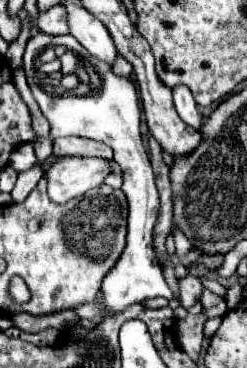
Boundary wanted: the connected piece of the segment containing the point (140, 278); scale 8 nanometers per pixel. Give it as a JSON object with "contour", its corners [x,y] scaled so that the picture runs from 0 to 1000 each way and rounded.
{"contour":[[[150,92],[142,103],[126,103],[109,114],[93,190],[109,207],[109,228],[142,261],[142,277],[158,283],[182,321],[206,332],[206,370],[198,375],[223,380],[247,370],[312,370],[441,391],[466,413],[466,440],[482,446],[482,457],[498,467],[498,511],[490,516],[506,522],[514,549],[522,549],[522,609],[514,609],[506,679],[490,685],[490,701],[466,712],[457,734],[441,734],[441,745],[413,764],[409,793],[425,804],[433,837],[441,842],[498,842],[547,821],[579,821],[579,815],[628,810],[628,804],[709,815],[709,793],[676,777],[676,766],[652,745],[652,723],[628,707],[619,658],[611,658],[619,652],[619,614],[636,603],[636,571],[644,571],[644,527],[628,511],[628,484],[619,484],[603,424],[579,402],[567,356],[575,304],[547,223],[522,207],[474,207],[466,196],[449,196],[441,174],[425,174],[409,163],[368,163],[368,174],[385,179],[385,190],[409,212],[401,250],[377,250],[360,261],[198,261],[198,255],[174,255],[174,245],[134,217],[134,174],[142,174],[142,158],[182,130],[223,130],[223,125],[263,125],[271,136],[320,147],[344,163],[368,158],[368,147],[279,92],[263,92],[263,98]]]}

